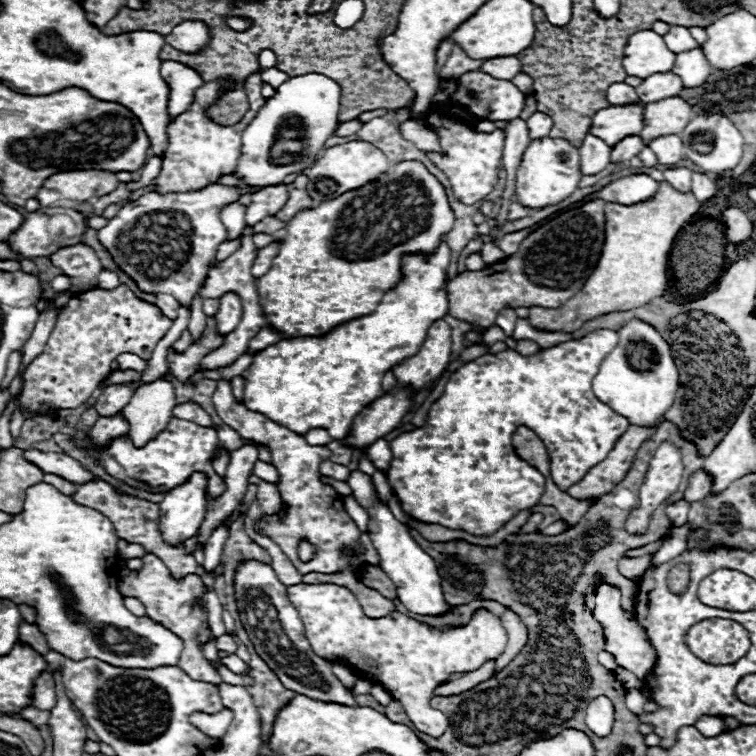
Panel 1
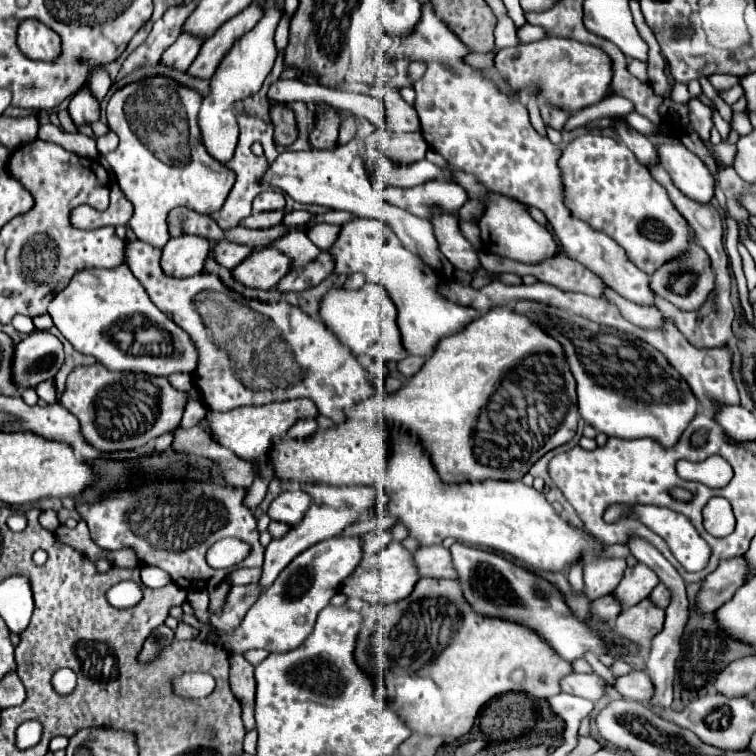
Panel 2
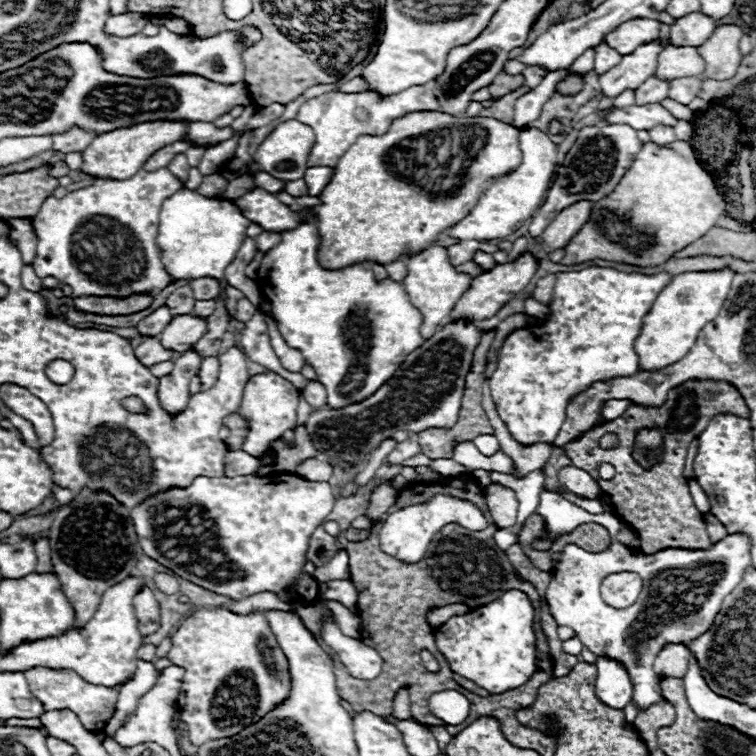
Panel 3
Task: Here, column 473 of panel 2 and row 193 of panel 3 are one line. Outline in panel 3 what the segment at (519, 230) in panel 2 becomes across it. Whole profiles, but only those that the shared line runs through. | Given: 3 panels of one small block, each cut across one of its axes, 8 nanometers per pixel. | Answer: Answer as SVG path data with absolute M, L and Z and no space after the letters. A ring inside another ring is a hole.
M182 188L172 198L164 200L160 212L156 244L160 248L164 270L172 278L218 278L220 295L225 299L227 282L224 280L224 268L234 260L250 224L252 222L242 216L236 204L222 198L206 198L188 188Z

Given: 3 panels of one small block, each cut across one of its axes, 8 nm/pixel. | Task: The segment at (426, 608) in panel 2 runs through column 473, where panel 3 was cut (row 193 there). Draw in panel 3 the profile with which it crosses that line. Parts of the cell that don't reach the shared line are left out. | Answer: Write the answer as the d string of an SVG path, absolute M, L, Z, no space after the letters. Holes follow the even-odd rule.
M676 140L666 146L646 142L614 192L604 200L592 202L592 214L568 242L562 264L602 258L634 266L658 266L668 260L670 254L716 226L724 210L724 186L718 184L714 174L698 164L688 142Z

